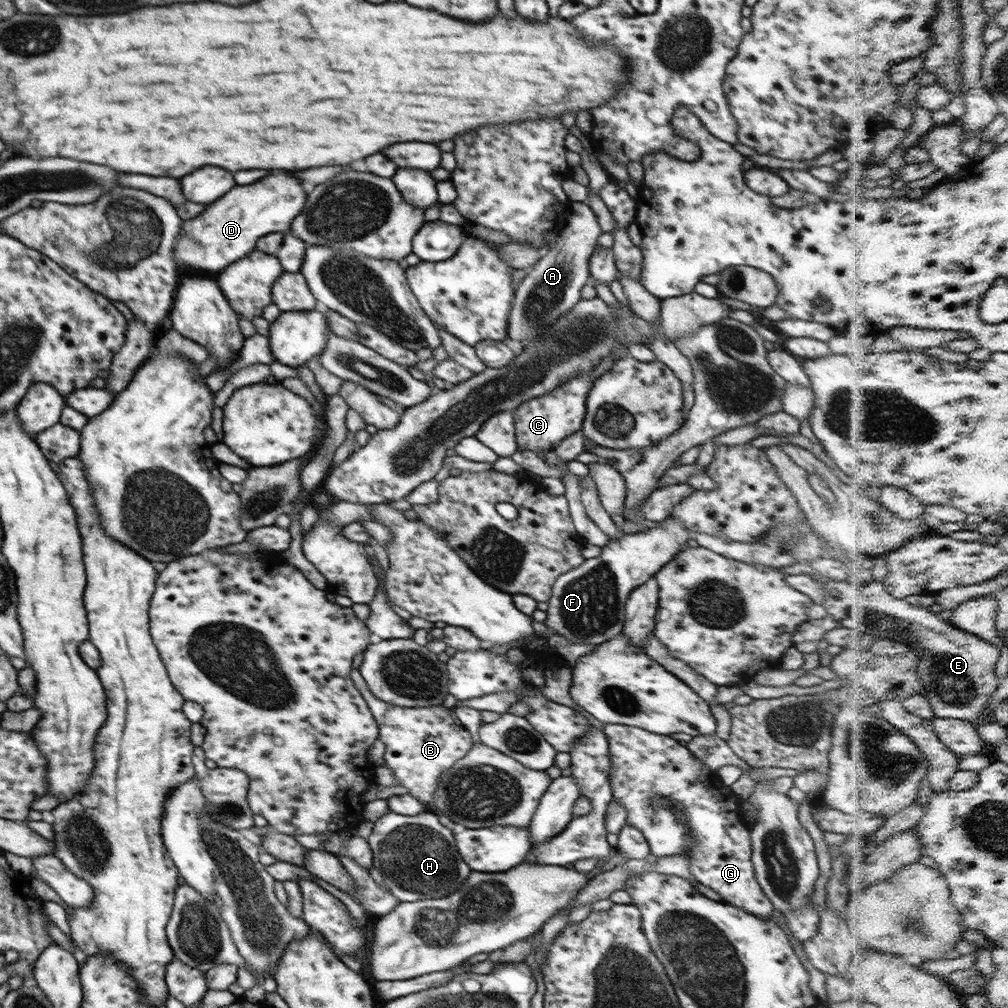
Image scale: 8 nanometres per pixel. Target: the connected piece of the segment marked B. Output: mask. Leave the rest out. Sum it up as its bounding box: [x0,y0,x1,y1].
[350,668,473,811]

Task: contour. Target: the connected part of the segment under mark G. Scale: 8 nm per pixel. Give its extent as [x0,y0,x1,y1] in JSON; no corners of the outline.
[603,724,774,917]

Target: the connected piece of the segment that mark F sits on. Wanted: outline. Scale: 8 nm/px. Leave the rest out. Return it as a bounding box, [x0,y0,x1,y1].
[546,516,690,645]

